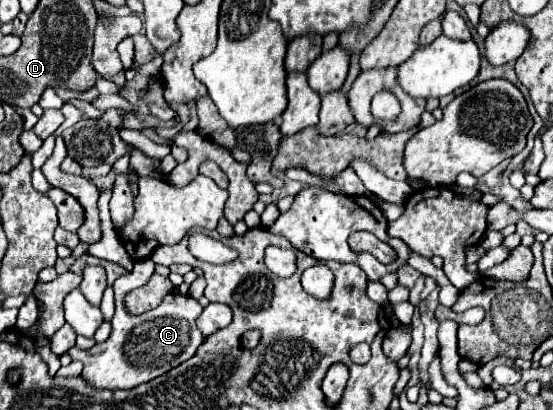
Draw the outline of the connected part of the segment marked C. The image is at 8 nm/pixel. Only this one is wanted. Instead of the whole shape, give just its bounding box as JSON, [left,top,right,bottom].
[70,258,204,390]

